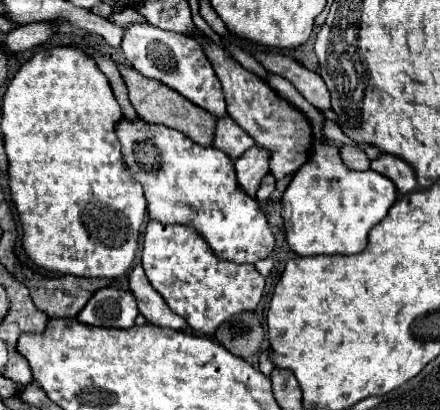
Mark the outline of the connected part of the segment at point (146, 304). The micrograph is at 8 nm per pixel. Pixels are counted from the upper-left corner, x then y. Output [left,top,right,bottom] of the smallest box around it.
[130,264,186,330]

